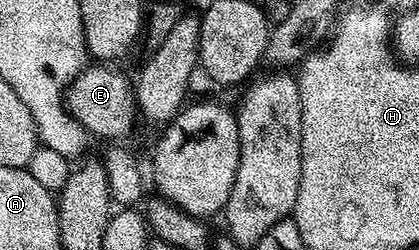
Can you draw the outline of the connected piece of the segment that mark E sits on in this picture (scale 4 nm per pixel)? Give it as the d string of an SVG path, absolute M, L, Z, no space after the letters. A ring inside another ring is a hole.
M105 64L84 67L64 88L64 109L70 119L81 125L92 136L101 138L123 138L137 121L132 81Z

